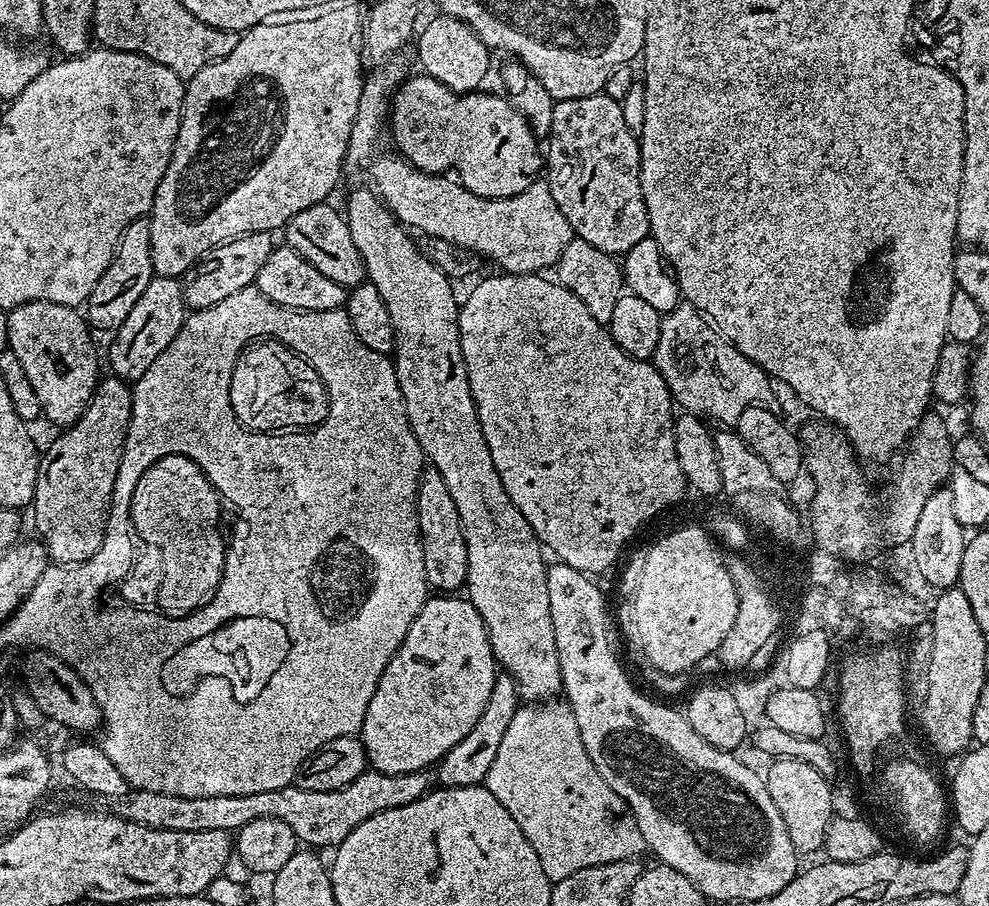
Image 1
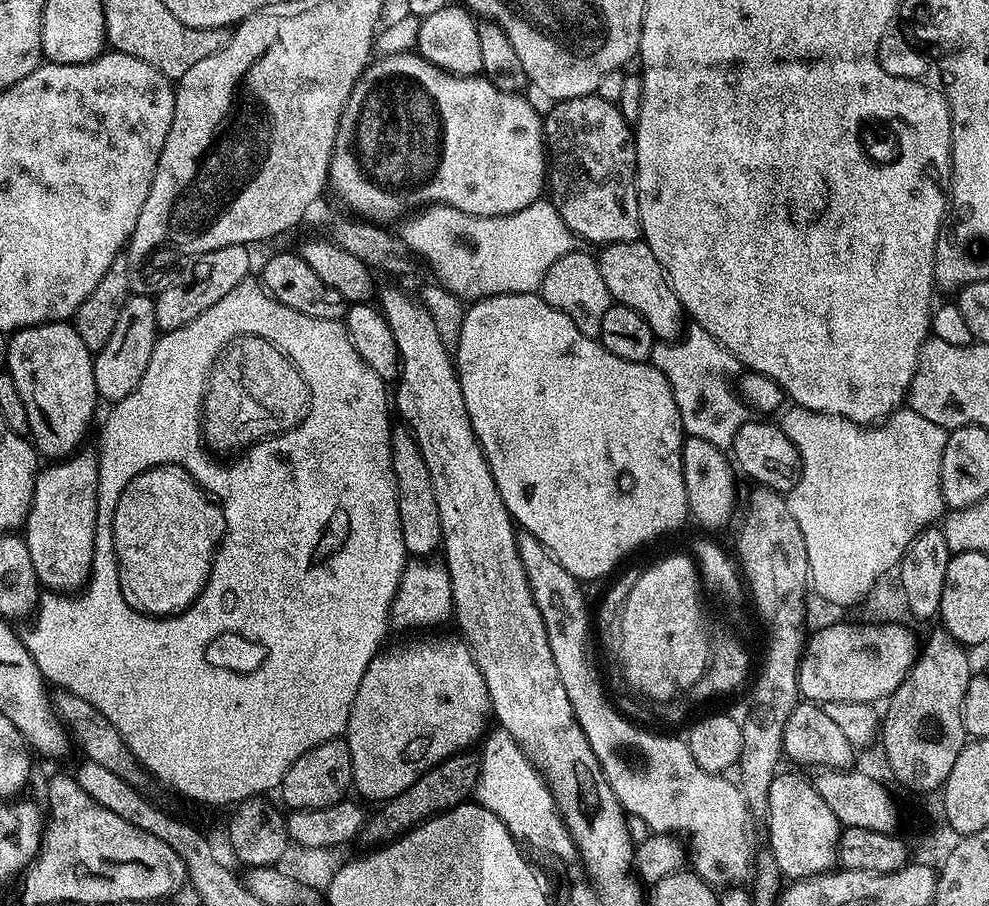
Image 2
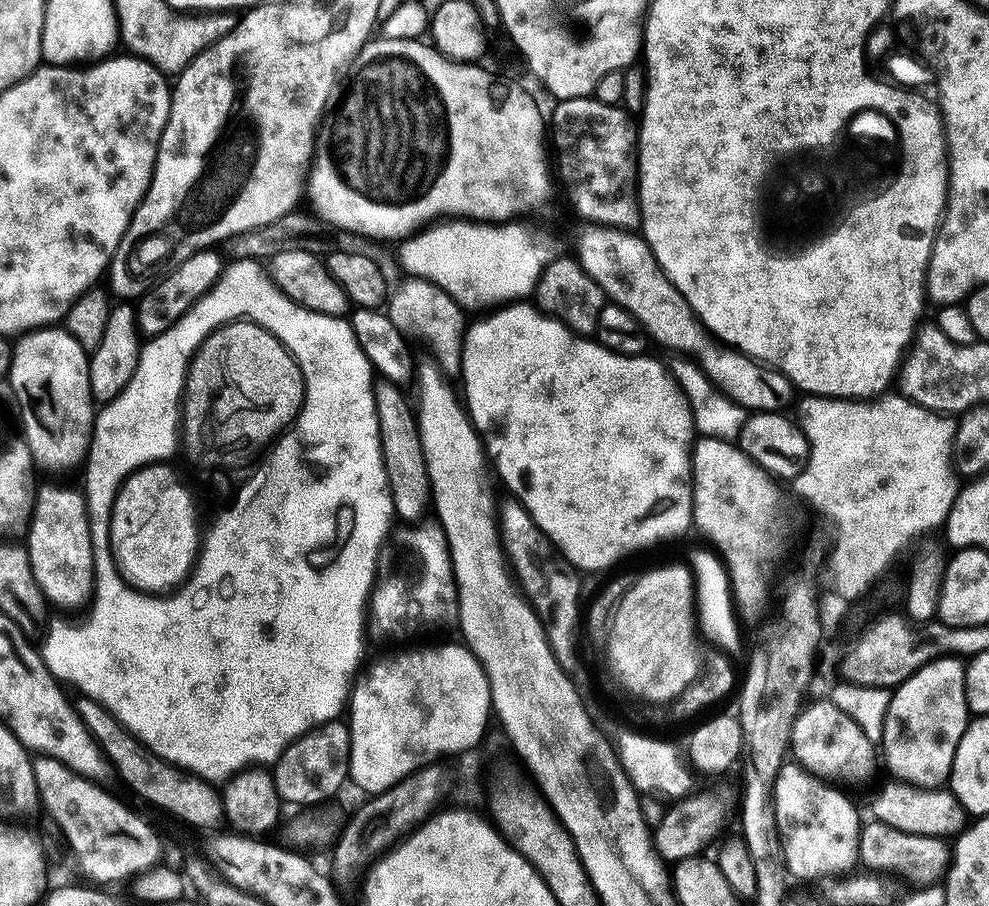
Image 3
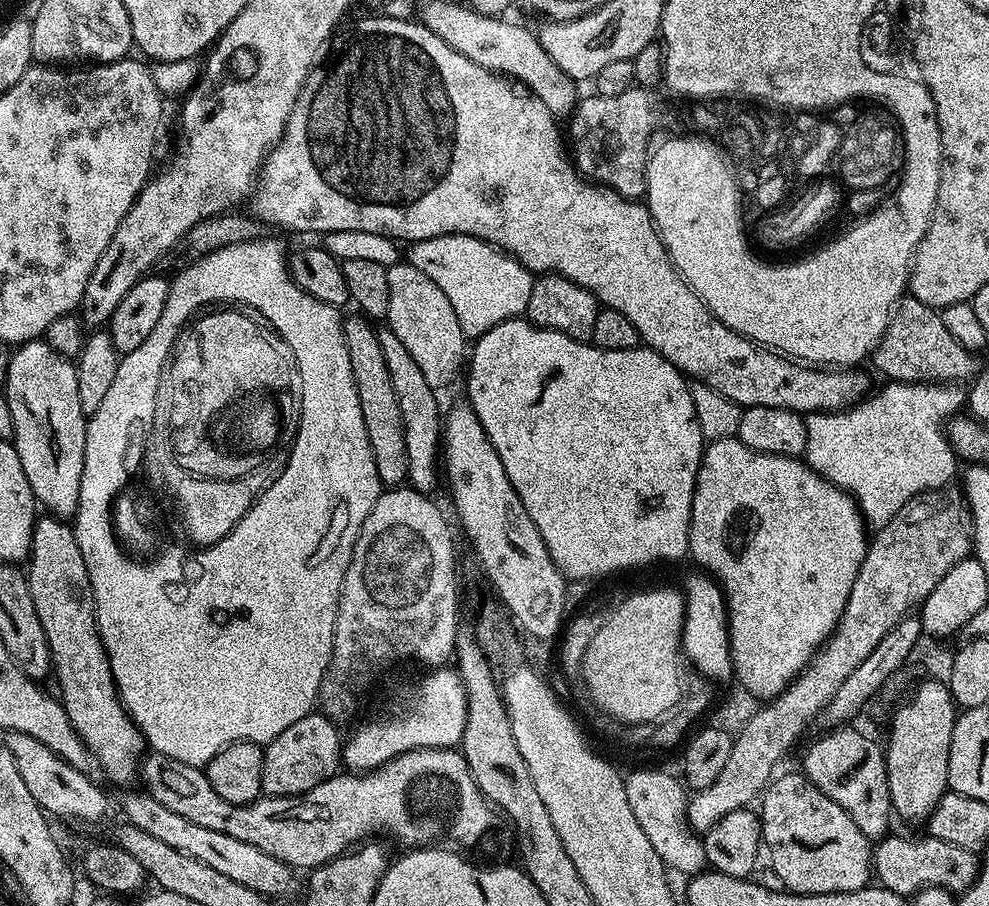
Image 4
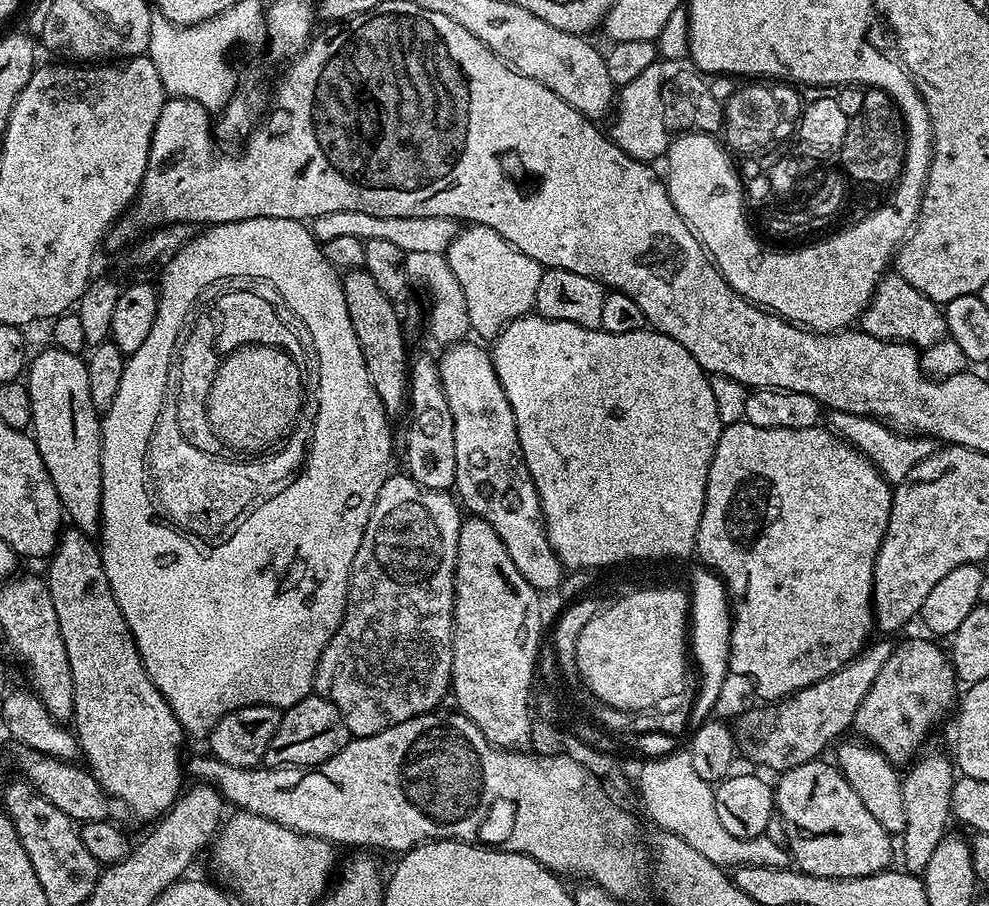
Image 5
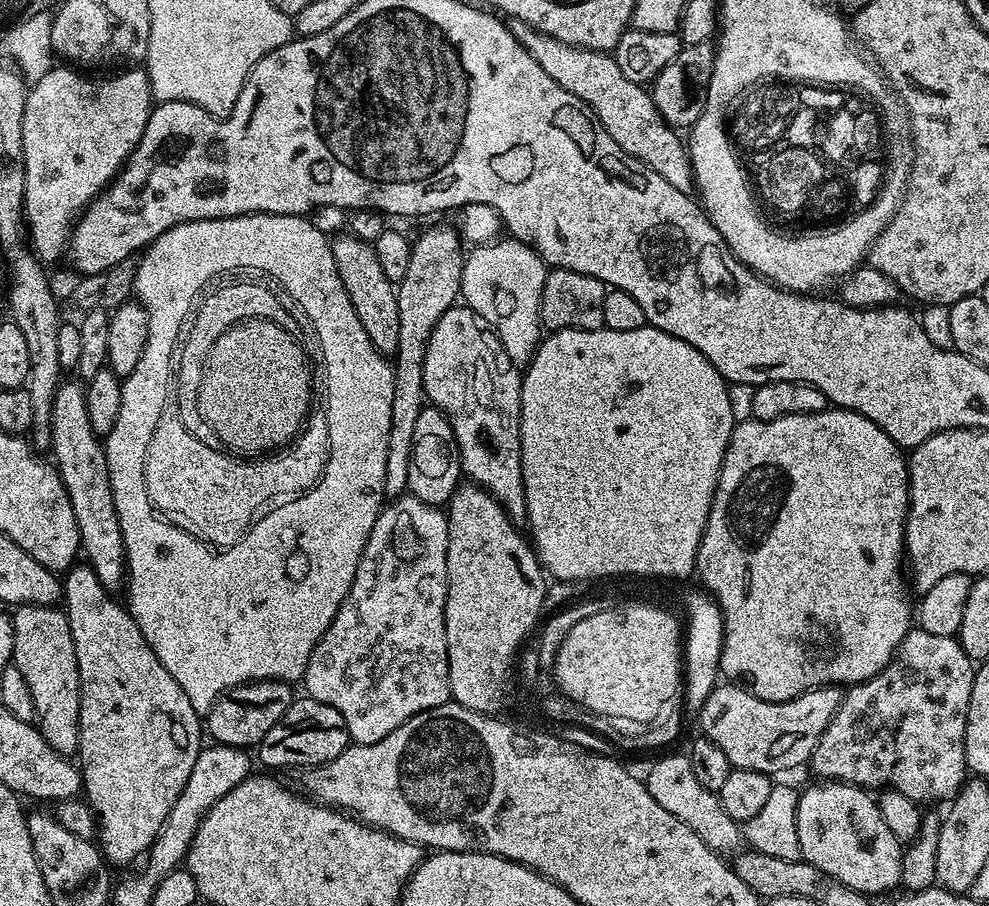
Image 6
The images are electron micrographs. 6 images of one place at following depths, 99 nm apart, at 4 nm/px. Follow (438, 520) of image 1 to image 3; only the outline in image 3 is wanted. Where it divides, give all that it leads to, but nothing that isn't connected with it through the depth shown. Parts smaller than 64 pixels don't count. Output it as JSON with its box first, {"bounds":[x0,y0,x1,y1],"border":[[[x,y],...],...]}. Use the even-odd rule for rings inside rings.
{"bounds":[372,378,430,522],"border":[[[383,378],[375,381],[372,393],[374,406],[378,414],[378,430],[380,431],[380,449],[384,459],[384,469],[388,479],[388,492],[392,495],[392,506],[397,517],[402,516],[404,521],[410,522],[420,515],[424,507],[430,504],[430,485],[426,458],[420,441],[420,426],[417,413],[408,405],[401,389],[390,380]]]}

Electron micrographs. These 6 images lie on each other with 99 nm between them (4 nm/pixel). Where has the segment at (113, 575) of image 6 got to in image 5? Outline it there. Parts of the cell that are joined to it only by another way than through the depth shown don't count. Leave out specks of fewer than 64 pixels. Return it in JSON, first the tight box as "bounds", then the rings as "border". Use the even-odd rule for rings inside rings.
{"bounds":[26,346,102,526],"border":[[[48,346],[45,352],[31,357],[26,368],[26,387],[32,411],[30,432],[54,482],[63,515],[80,526],[95,525],[102,498],[102,420],[94,402],[90,402],[87,363],[75,352]]]}

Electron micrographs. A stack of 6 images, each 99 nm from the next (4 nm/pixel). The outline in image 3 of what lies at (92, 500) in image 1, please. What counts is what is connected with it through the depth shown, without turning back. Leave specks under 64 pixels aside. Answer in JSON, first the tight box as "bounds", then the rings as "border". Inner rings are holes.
{"bounds":[26,487,96,608],"border":[[[41,487],[36,494],[32,522],[26,533],[34,578],[44,591],[44,599],[60,608],[80,608],[87,600],[89,603],[96,587],[96,559],[92,549],[88,505],[85,497],[76,492],[68,488]]]}

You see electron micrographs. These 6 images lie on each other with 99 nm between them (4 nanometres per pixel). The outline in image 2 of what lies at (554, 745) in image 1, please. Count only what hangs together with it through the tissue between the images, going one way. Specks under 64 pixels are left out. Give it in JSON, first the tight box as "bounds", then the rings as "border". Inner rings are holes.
{"bounds":[475,726,556,842],"border":[[[499,726],[493,728],[492,733],[489,731],[483,737],[484,756],[479,757],[480,777],[476,779],[475,799],[483,808],[490,809],[502,823],[508,820],[506,827],[512,824],[512,820],[516,820],[516,824],[512,824],[509,830],[517,842],[524,842],[524,834],[528,832],[532,832],[532,836],[538,836],[538,840],[542,842],[550,840],[544,834],[554,832],[552,808],[556,805],[556,800],[544,773],[533,764],[528,753],[507,729]]]}

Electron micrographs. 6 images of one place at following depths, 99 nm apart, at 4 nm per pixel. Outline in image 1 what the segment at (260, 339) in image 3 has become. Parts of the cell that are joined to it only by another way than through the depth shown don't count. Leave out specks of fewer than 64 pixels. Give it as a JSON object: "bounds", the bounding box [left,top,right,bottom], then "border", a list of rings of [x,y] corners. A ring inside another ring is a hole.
{"bounds":[226,342,329,434],"border":[[[279,342],[264,343],[268,344],[253,343],[231,369],[232,389],[226,392],[226,396],[232,399],[233,414],[244,423],[241,425],[245,429],[256,434],[312,430],[323,425],[320,423],[328,416],[329,402],[319,374],[307,360],[297,356],[285,345]]]}

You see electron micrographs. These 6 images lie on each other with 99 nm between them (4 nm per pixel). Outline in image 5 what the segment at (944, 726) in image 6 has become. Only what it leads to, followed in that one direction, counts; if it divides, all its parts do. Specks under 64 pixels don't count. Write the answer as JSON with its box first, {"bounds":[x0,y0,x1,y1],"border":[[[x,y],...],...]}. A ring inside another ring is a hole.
{"bounds":[854,639,958,766],"border":[[[927,639],[904,640],[893,647],[886,666],[882,666],[874,686],[870,686],[866,698],[862,698],[858,714],[854,714],[855,735],[897,766],[911,765],[917,759],[919,748],[931,734],[932,727],[948,711],[953,711],[958,700],[958,681],[949,653],[945,649],[943,652],[935,639]]]}

